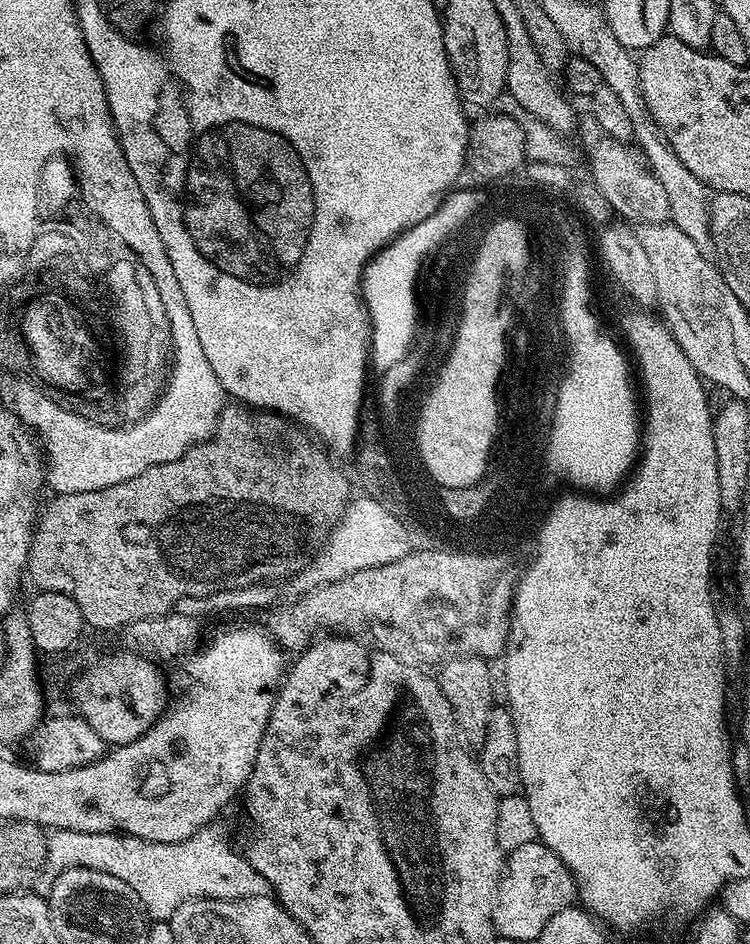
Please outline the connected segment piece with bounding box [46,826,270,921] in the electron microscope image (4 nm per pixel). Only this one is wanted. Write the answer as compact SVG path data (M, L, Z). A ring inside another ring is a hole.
M217 826L199 828L182 842L150 842L115 832L56 830L48 836L47 871L59 874L71 868L93 868L120 878L130 886L141 908L152 920L171 921L178 906L187 900L241 900L267 896L266 878L248 860L232 849Z

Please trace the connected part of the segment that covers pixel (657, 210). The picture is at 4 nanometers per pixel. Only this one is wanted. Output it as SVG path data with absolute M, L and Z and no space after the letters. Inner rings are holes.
M601 138L591 145L588 164L592 167L590 179L596 185L604 204L613 213L636 226L663 224L669 219L666 193L658 178L648 168L647 163L635 151L628 149L627 143Z

